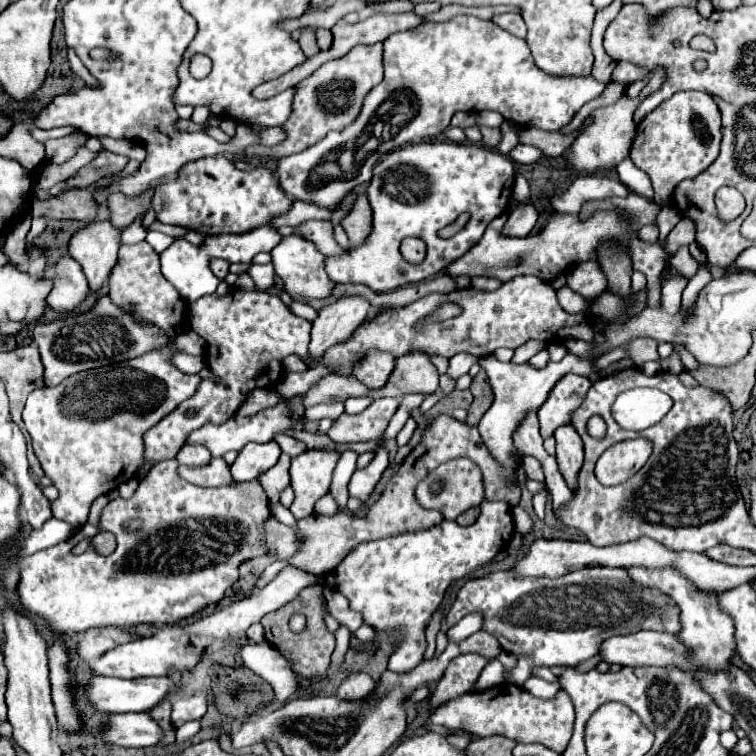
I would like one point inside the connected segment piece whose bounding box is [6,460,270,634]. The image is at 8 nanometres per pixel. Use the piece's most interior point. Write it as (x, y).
(186, 555)

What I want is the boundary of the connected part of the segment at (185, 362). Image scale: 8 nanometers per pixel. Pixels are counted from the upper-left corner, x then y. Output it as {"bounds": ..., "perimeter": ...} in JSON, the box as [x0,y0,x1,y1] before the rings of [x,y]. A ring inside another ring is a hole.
{"bounds":[172,354,206,374],"perimeter":[[[174,354],[172,358],[174,366],[178,366],[186,374],[198,374],[202,368],[206,368],[204,356],[190,356],[190,354]]]}

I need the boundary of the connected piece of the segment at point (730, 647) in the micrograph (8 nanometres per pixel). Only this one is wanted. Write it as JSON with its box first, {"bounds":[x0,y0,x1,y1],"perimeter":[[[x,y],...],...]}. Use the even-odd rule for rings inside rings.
{"bounds":[630,570,734,666],"perimeter":[[[630,570],[630,578],[642,586],[652,586],[666,592],[676,604],[680,604],[682,632],[678,638],[692,648],[694,662],[698,662],[698,666],[726,666],[726,662],[730,662],[734,656],[734,622],[730,622],[730,618],[714,606],[712,592],[700,592],[696,586],[690,586],[686,578],[678,578],[678,574],[670,570]]]}

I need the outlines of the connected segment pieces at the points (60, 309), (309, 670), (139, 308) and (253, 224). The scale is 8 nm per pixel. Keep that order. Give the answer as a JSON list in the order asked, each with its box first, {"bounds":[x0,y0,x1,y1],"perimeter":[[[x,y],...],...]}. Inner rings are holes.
[{"bounds":[50,256,90,314],"perimeter":[[[66,256],[62,258],[54,270],[58,270],[58,286],[50,292],[50,308],[54,308],[58,314],[70,314],[74,308],[78,308],[84,298],[88,296],[90,288],[86,282],[86,276],[82,274],[82,268],[74,258]]]},{"bounds":[262,586,334,678],"perimeter":[[[310,586],[304,588],[298,598],[294,598],[292,602],[286,604],[286,608],[280,608],[276,612],[270,612],[262,618],[262,626],[264,626],[264,636],[266,640],[278,648],[280,652],[284,652],[290,660],[294,670],[302,676],[302,678],[326,678],[328,666],[330,666],[330,654],[334,652],[334,634],[328,632],[326,624],[324,624],[324,608],[320,606],[320,586]],[[292,614],[304,614],[306,616],[306,628],[302,632],[292,632],[288,626],[288,620],[292,618]]]},{"bounds":[110,242,190,338],"perimeter":[[[140,242],[134,246],[126,246],[126,244],[120,246],[118,266],[114,266],[110,274],[110,298],[116,306],[134,314],[138,322],[152,324],[170,338],[176,338],[188,326],[186,324],[188,314],[190,314],[188,304],[180,298],[178,290],[174,290],[174,286],[166,282],[166,278],[162,276],[160,256],[158,252],[152,250],[148,242]]]},{"bounds":[152,156,292,234],"perimeter":[[[212,156],[182,166],[176,180],[156,188],[152,208],[164,224],[178,224],[208,234],[246,234],[272,222],[292,206],[292,198],[282,190],[278,174],[268,168],[238,170],[228,158]]]}]

